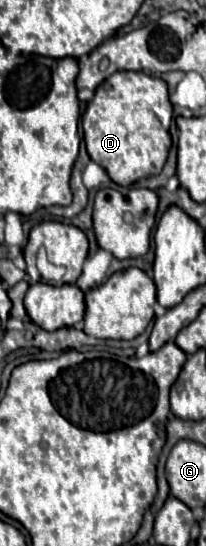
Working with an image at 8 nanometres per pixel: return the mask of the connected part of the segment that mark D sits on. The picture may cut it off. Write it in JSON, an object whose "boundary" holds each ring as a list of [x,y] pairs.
{"boundary":[[[117,71],[95,89],[95,97],[93,97],[93,101],[89,101],[87,111],[83,115],[81,125],[83,125],[83,133],[85,133],[87,153],[97,165],[101,165],[107,171],[111,181],[115,181],[117,185],[133,185],[135,181],[139,181],[143,177],[159,175],[165,165],[167,155],[169,155],[169,149],[171,149],[169,133],[171,117],[173,117],[173,107],[171,107],[169,95],[167,95],[165,81],[142,71]]]}

